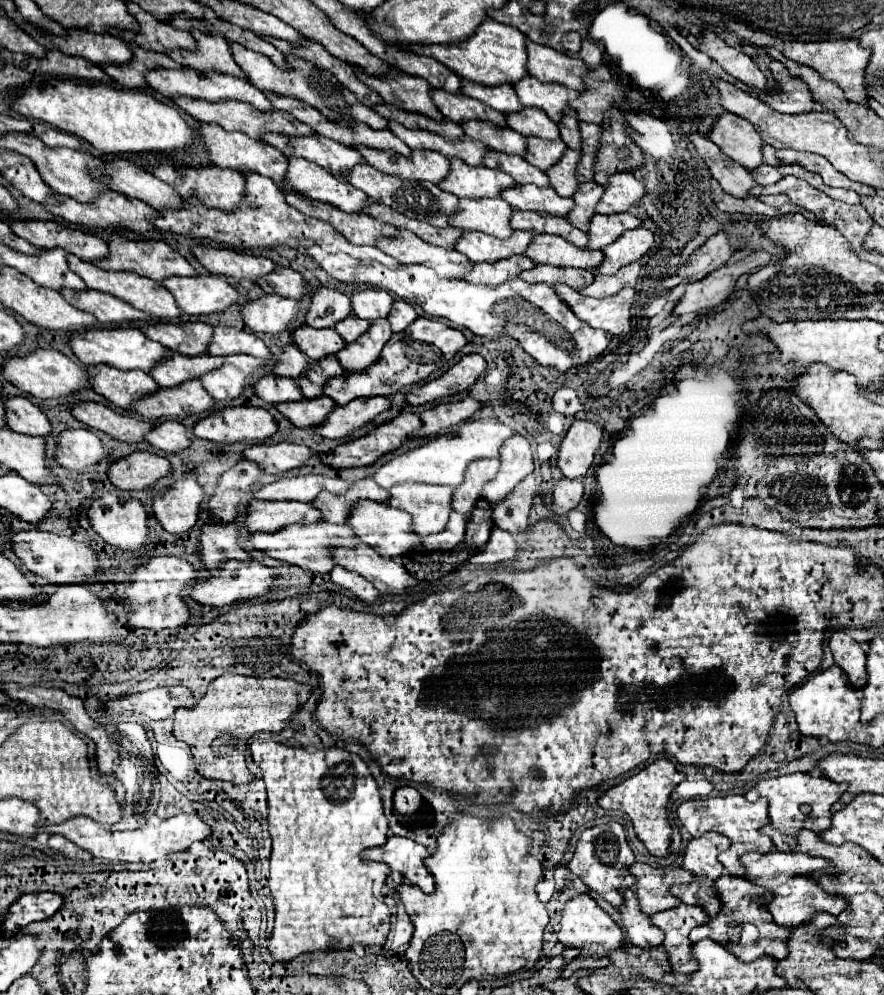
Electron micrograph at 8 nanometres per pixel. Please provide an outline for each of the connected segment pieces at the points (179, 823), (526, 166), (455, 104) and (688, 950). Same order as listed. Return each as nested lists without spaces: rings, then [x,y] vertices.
[[[176,815],[158,825],[146,825],[136,831],[106,831],[100,823],[92,821],[90,817],[74,817],[60,825],[44,827],[44,831],[50,835],[60,833],[78,847],[90,851],[94,857],[104,857],[110,861],[124,861],[124,863],[152,863],[168,853],[186,851],[194,841],[204,841],[212,833],[210,827],[196,815]]]
[[[488,149],[488,157],[484,157],[484,167],[498,167],[502,171],[506,171],[516,183],[534,183],[538,187],[548,187],[548,177],[544,171],[536,169],[534,165],[530,165],[524,157],[520,155],[504,155],[500,151]]]
[[[432,89],[432,101],[436,103],[436,107],[440,107],[440,113],[446,119],[452,119],[456,123],[462,121],[470,121],[470,119],[482,119],[482,121],[490,121],[494,125],[504,127],[504,115],[500,111],[494,111],[492,107],[484,105],[482,101],[470,99],[462,93],[442,93],[440,89]]]
[[[682,903],[674,909],[652,915],[650,921],[666,933],[662,947],[668,951],[672,973],[694,973],[698,969],[698,961],[692,957],[692,941],[688,939],[688,933],[710,921],[706,911],[698,905]]]

